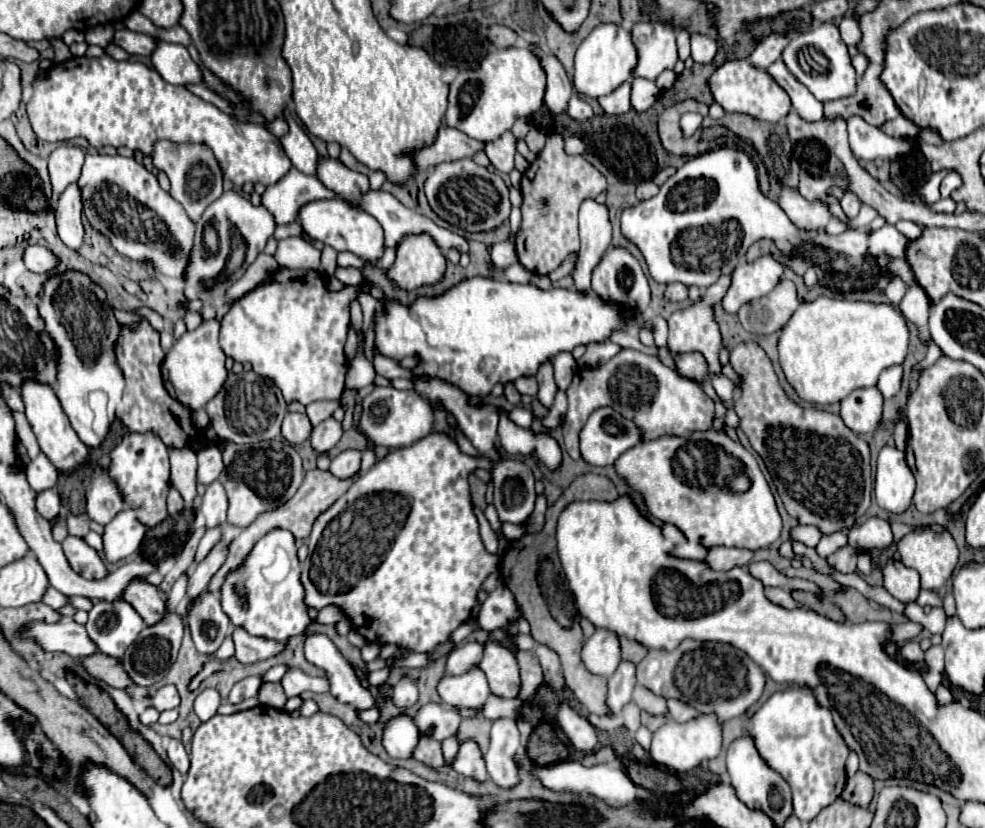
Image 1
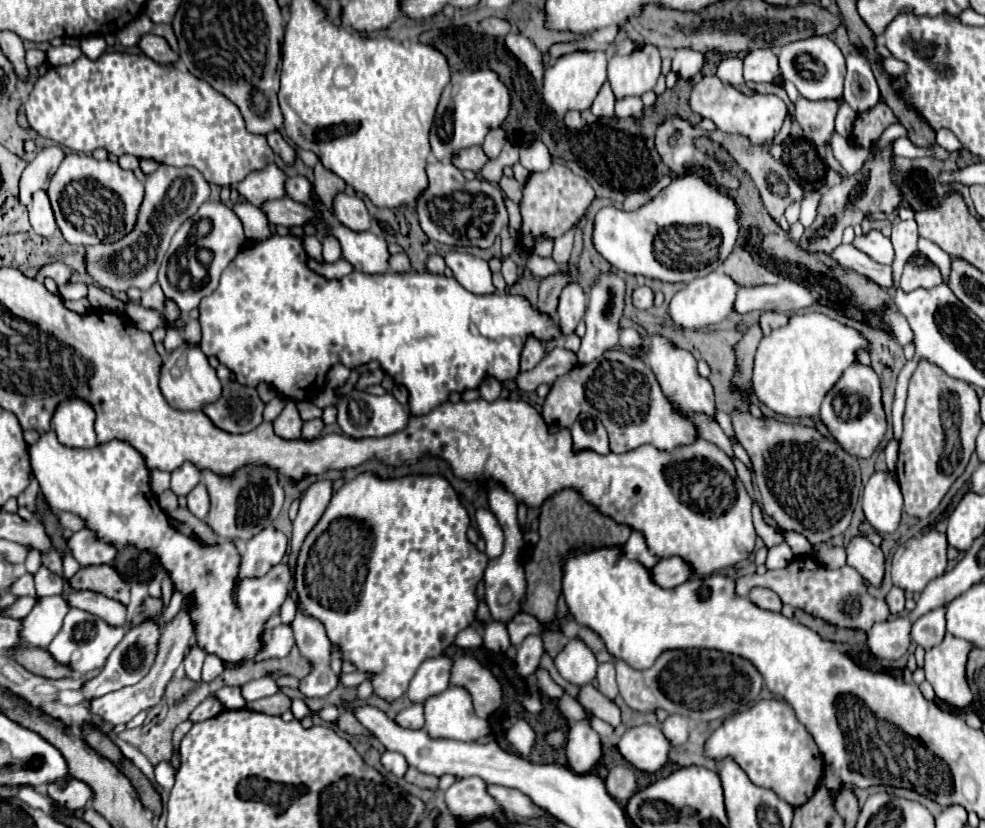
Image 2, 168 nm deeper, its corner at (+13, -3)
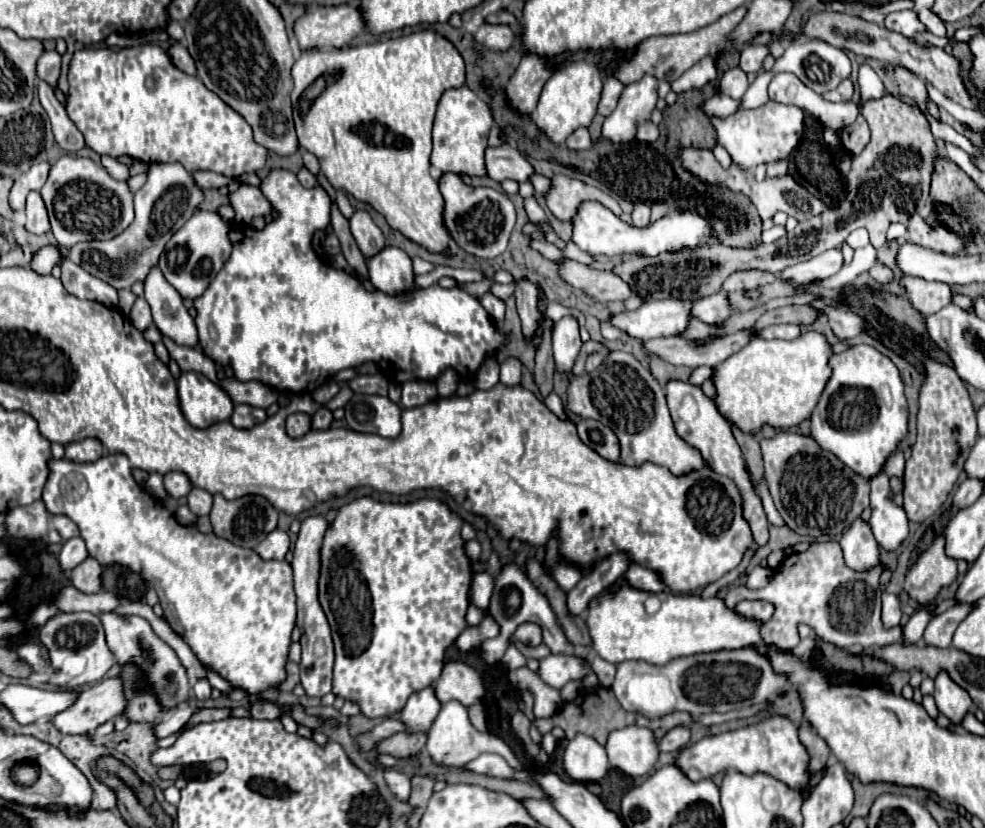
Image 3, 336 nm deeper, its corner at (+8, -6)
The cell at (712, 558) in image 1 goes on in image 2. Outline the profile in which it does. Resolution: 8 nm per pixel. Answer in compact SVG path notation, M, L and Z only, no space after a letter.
M672 556L672 558L660 560L652 568L652 576L654 576L654 582L660 584L662 588L676 588L676 586L684 584L686 580L690 580L694 576L694 570L682 558Z

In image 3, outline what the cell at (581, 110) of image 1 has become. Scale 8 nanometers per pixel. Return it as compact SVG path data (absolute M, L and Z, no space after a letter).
M577 129L568 139L567 147L573 151L588 150L591 147L591 139L589 139L589 131L587 129Z

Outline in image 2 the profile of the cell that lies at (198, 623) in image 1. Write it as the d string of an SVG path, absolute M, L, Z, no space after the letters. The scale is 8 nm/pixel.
M190 646L186 656L184 656L184 672L188 678L192 680L200 680L200 670L202 670L202 662L204 662L206 654L204 650L200 650L200 646Z

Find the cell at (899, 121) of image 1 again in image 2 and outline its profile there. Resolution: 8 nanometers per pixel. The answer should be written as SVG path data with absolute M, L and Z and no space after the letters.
M878 102L874 108L858 114L854 122L854 130L852 130L852 140L858 146L868 148L880 138L880 134L890 124L898 124L898 118L892 114L892 110L884 102Z

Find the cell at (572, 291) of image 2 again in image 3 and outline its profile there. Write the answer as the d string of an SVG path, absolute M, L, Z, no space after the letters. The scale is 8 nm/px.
M573 315L563 317L555 329L553 329L553 359L555 359L555 369L567 377L573 377L571 369L575 365L575 359L581 349L581 339L579 339L579 325Z

